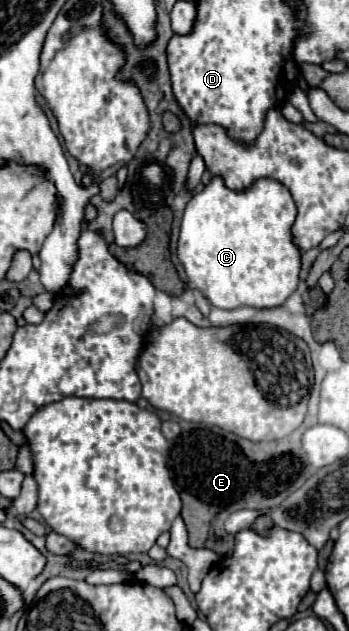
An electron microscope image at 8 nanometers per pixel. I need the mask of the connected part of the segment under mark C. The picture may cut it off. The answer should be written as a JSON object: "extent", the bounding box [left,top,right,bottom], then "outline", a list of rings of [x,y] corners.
{"extent":[177,178,301,308],"outline":[[[211,178],[211,182],[193,198],[185,208],[181,222],[177,254],[185,266],[187,278],[193,288],[197,288],[215,308],[277,308],[287,296],[297,290],[301,252],[291,242],[291,226],[295,220],[295,204],[289,190],[275,180],[257,180],[247,192],[235,192],[225,188],[221,178]]]}

